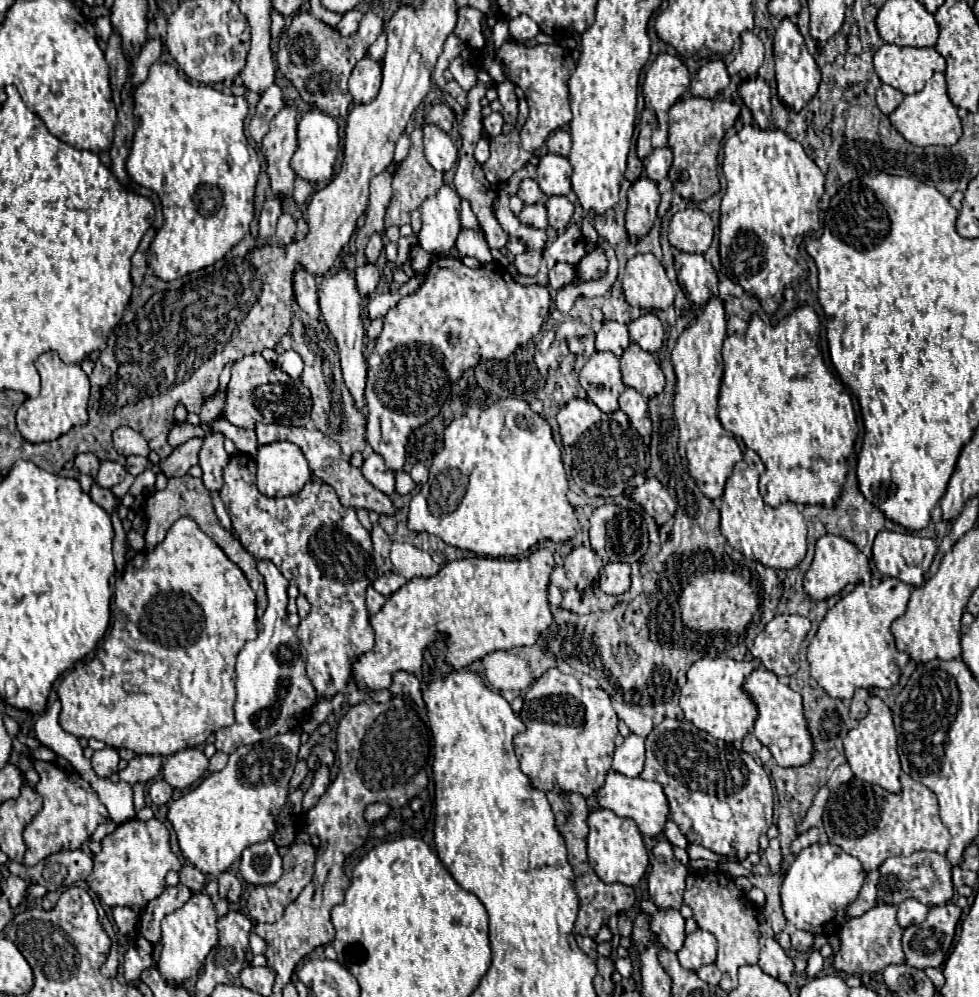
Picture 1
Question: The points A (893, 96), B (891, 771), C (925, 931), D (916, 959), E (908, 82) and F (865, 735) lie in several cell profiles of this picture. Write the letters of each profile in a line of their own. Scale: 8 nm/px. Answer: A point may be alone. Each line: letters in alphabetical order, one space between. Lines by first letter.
A
B F
C D
E

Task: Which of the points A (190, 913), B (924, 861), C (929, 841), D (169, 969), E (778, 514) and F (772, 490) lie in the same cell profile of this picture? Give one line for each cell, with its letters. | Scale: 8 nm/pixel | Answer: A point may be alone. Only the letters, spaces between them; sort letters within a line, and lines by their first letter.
A D
B
C
E
F

